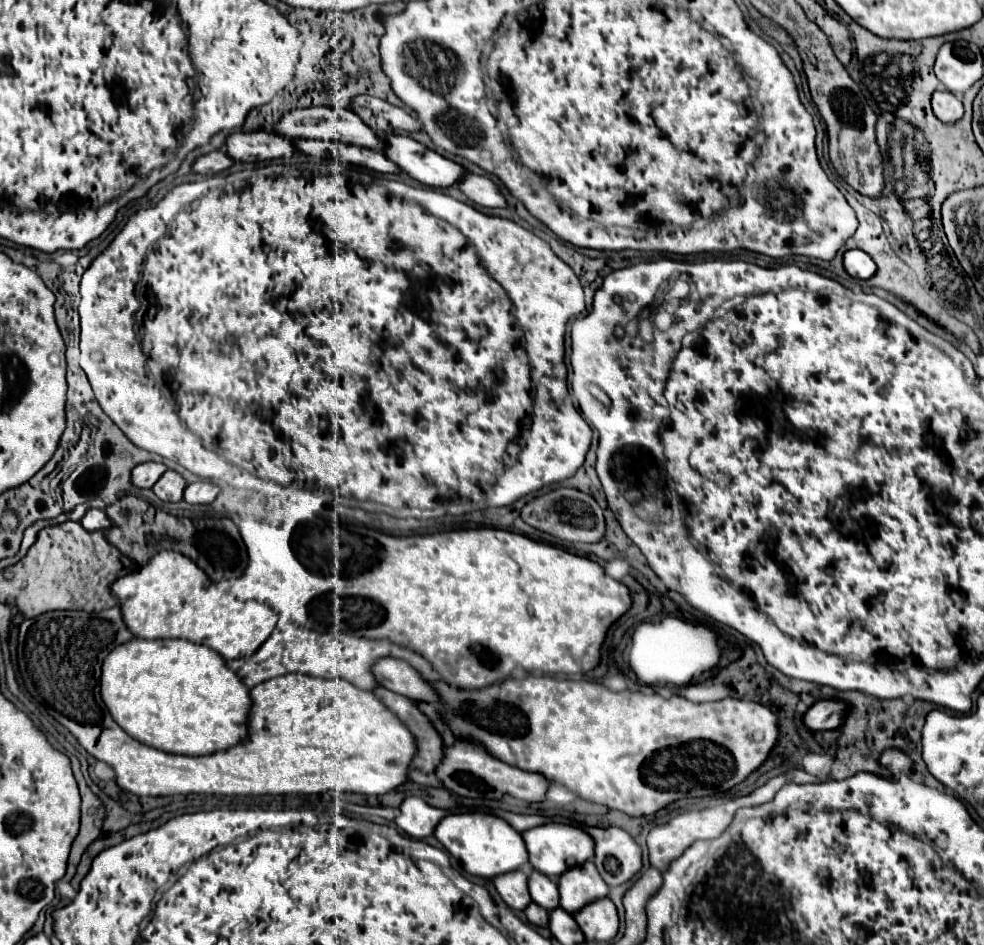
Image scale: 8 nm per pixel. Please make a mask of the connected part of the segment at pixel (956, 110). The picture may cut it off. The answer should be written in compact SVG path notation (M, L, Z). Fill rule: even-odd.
M939 89L933 93L933 111L945 123L955 123L963 117L963 103L947 89Z

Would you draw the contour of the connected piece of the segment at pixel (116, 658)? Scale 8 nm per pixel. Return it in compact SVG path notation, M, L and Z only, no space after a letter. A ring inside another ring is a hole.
M133 639L113 649L103 663L101 697L113 719L133 739L175 755L211 755L243 743L253 705L249 687L221 661L219 653L185 639Z

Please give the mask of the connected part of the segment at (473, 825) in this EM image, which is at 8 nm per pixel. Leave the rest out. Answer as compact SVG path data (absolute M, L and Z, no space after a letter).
M459 813L447 815L435 829L439 843L461 863L461 867L477 877L497 877L507 871L515 871L527 863L527 849L521 833L517 833L507 821L487 813Z

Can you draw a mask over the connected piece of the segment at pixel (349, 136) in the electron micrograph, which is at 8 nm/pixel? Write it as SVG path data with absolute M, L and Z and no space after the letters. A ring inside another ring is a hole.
M309 107L309 109L295 109L289 111L277 125L271 127L271 131L283 135L283 137L295 137L295 139L323 139L323 141L339 141L347 145L357 145L357 147L367 147L375 151L385 149L383 135L367 127L359 115L353 115L351 111L345 117L339 117L331 107Z

